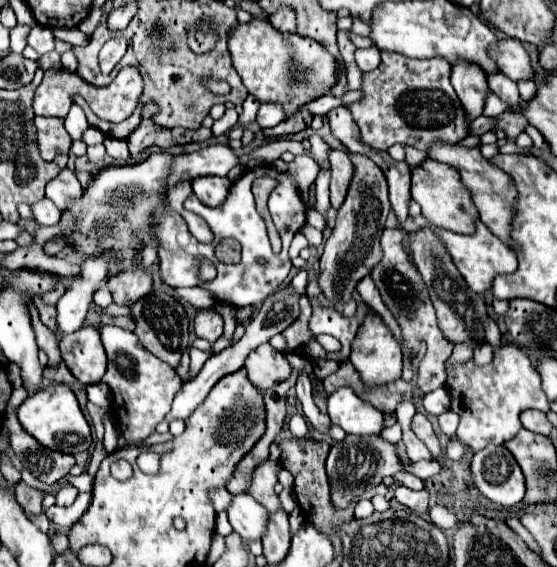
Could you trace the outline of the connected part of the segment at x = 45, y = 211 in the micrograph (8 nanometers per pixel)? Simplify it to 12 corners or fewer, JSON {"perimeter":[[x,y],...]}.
{"perimeter":[[51,201],[33,205],[35,221],[41,225],[57,225],[59,209]]}

